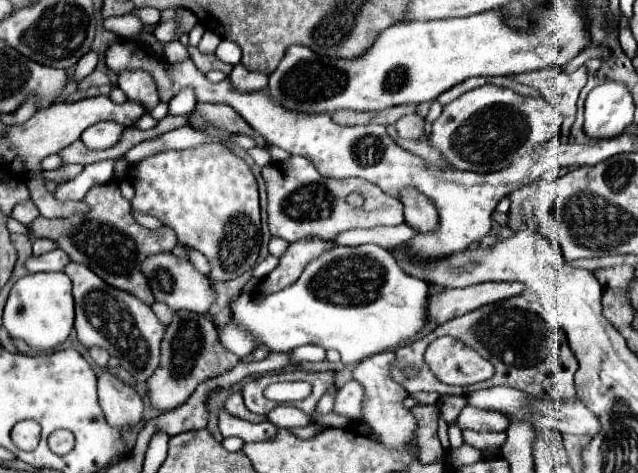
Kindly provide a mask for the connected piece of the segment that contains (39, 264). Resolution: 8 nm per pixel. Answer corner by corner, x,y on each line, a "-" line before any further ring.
53,249
45,255
39,255
39,257
29,257
25,267
29,269
29,273
39,273
39,271
63,271
65,265
69,263
71,259
67,257
67,253
63,253
61,249

